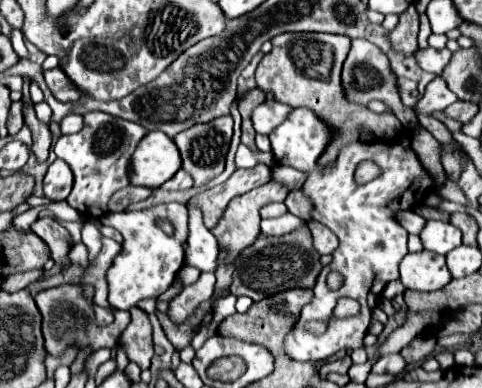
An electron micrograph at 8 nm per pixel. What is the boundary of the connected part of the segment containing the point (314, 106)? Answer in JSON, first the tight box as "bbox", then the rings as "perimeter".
{"bbox":[256,32,402,166],"perimeter":[[[304,32],[304,34],[280,34],[272,38],[272,50],[264,54],[256,68],[256,84],[264,92],[272,92],[276,100],[286,102],[292,108],[308,108],[316,116],[320,116],[322,122],[326,122],[334,136],[330,144],[326,146],[324,154],[318,160],[318,166],[326,166],[338,158],[338,152],[348,142],[358,140],[360,128],[372,130],[380,140],[394,140],[402,124],[398,118],[388,114],[376,114],[364,106],[350,104],[344,100],[342,86],[340,86],[340,70],[350,50],[350,38],[340,34],[316,34],[316,32]]]}

